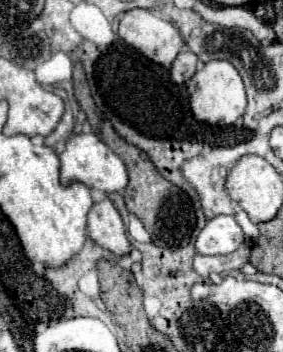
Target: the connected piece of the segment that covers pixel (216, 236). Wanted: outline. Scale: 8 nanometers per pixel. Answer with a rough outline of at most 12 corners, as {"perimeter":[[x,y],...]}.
{"perimeter":[[217,215],[197,237],[201,255],[227,255],[245,237],[235,217]]}

